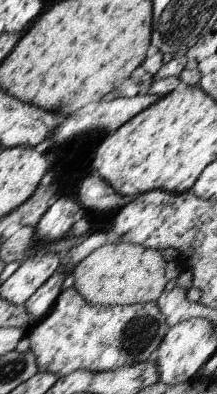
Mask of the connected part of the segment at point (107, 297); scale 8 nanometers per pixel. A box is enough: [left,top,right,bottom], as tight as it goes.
[73,242,166,306]

